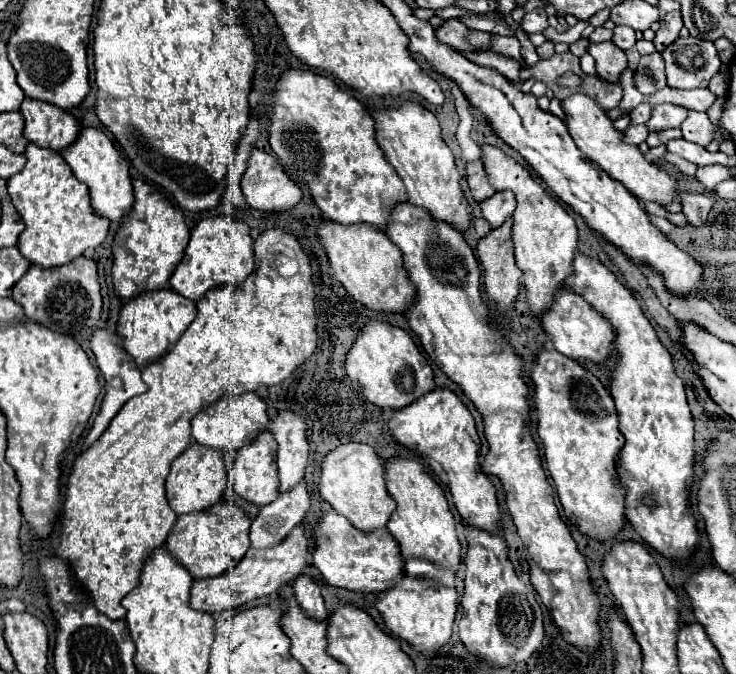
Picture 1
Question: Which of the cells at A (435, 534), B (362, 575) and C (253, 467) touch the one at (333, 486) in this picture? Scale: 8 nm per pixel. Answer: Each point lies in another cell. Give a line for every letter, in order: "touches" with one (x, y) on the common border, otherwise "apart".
A: touches (389, 495)
B: touches (353, 525)
C: apart

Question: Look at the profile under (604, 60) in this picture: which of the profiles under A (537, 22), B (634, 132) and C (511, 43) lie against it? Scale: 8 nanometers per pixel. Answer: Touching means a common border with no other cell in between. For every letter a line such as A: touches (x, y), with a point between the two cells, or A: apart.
A: apart
B: apart
C: apart

